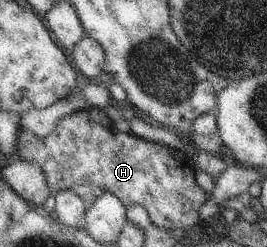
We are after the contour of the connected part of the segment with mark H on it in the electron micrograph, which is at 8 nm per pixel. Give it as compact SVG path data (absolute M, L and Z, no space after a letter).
M98 107L61 118L47 137L24 130L18 135L19 158L41 166L52 196L70 189L89 206L102 193L112 193L126 208L132 204L146 208L152 224L157 227L191 230L201 226L198 210L206 201L206 192L196 182L193 158L168 145L161 146L121 132Z

